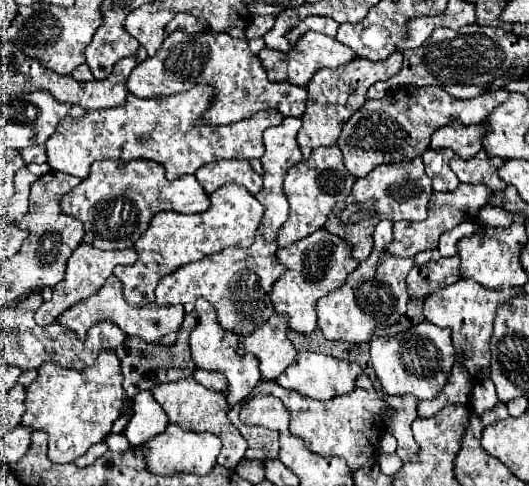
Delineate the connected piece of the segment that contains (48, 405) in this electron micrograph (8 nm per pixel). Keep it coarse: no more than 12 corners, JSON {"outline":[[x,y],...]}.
{"outline":[[46,362],[20,424],[70,464],[110,434],[120,362],[82,372]]}

